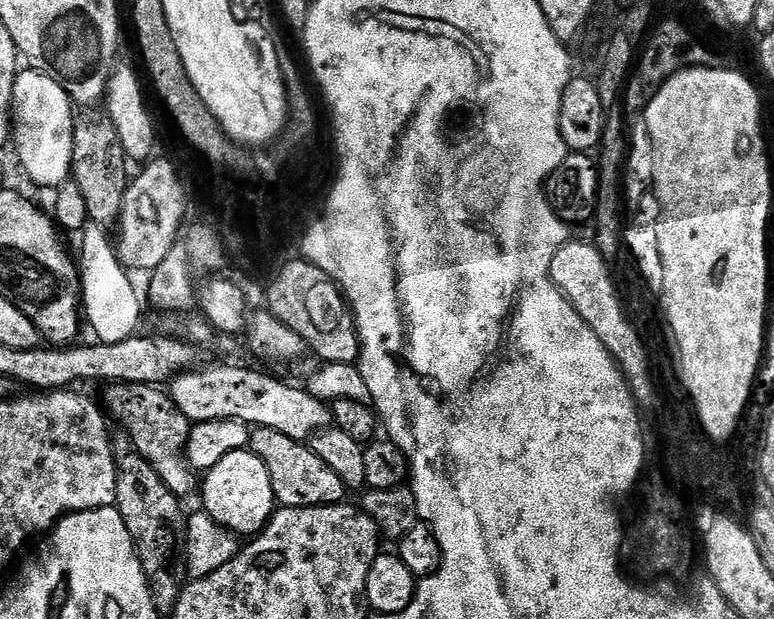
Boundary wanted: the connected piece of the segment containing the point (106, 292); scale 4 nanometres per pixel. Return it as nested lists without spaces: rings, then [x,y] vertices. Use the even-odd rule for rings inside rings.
[[[105,229],[96,232],[82,232],[80,239],[80,258],[78,257],[80,291],[82,293],[82,312],[88,315],[88,324],[97,341],[101,344],[113,344],[128,340],[137,335],[140,324],[140,296],[132,285],[133,277],[129,269],[116,255],[113,241],[108,241],[109,233]]]

